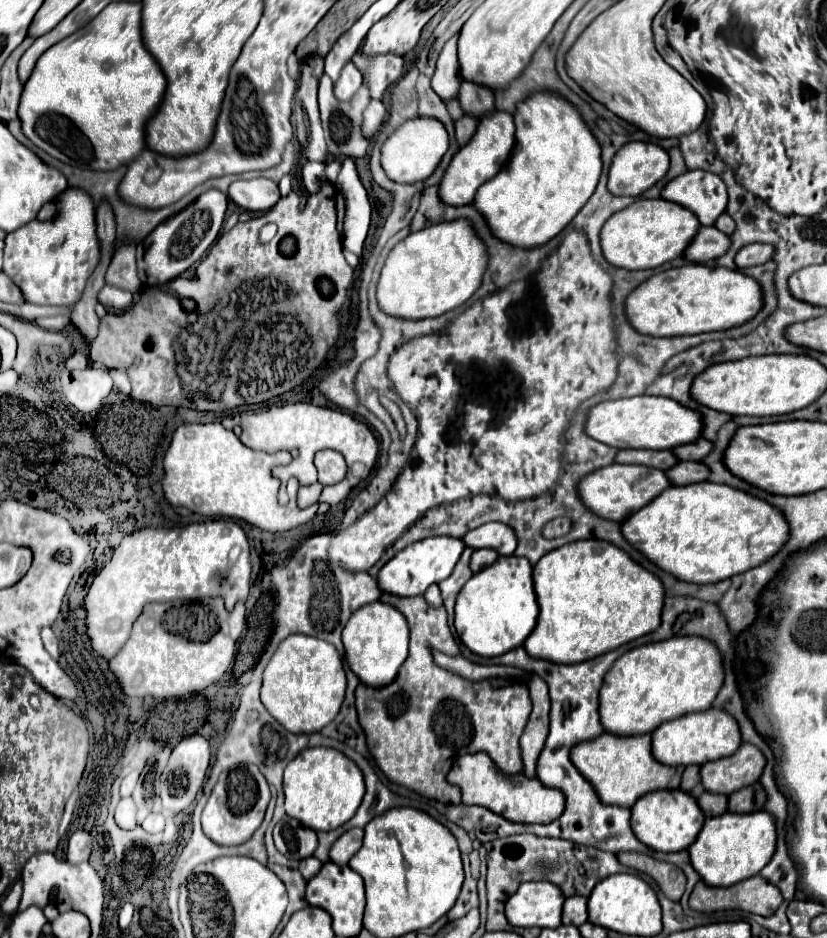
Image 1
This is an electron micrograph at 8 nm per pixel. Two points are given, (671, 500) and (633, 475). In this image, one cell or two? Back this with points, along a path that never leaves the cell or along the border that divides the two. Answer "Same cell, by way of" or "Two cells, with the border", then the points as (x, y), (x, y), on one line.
Two cells, with the border (623, 522), (630, 515), (636, 514), (645, 506), (648, 506), (649, 502), (652, 502), (672, 485)

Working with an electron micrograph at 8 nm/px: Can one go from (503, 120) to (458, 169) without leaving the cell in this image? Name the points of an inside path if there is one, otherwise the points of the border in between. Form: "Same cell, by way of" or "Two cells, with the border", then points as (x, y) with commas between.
Same cell, by way of (508, 130), (492, 153), (461, 171)

